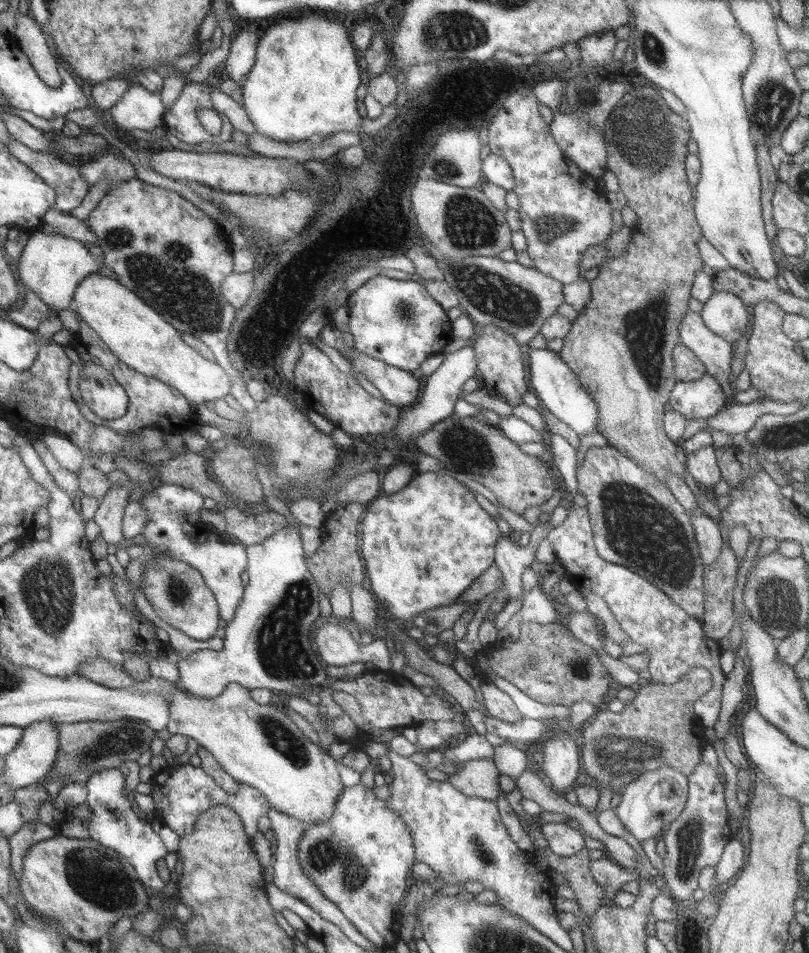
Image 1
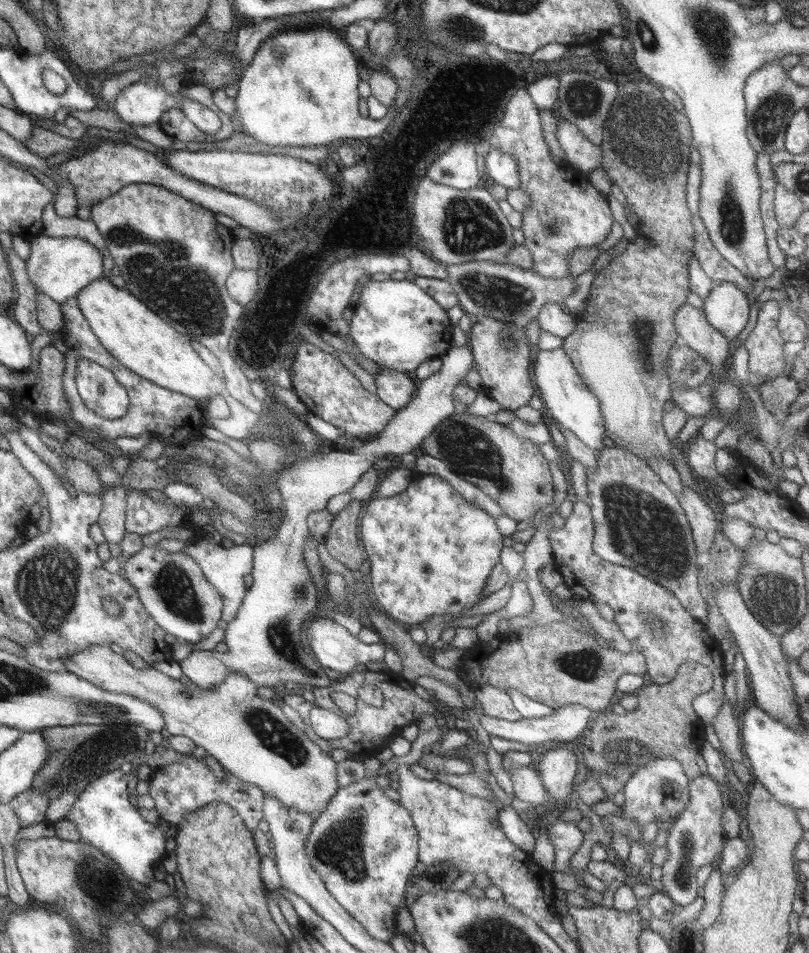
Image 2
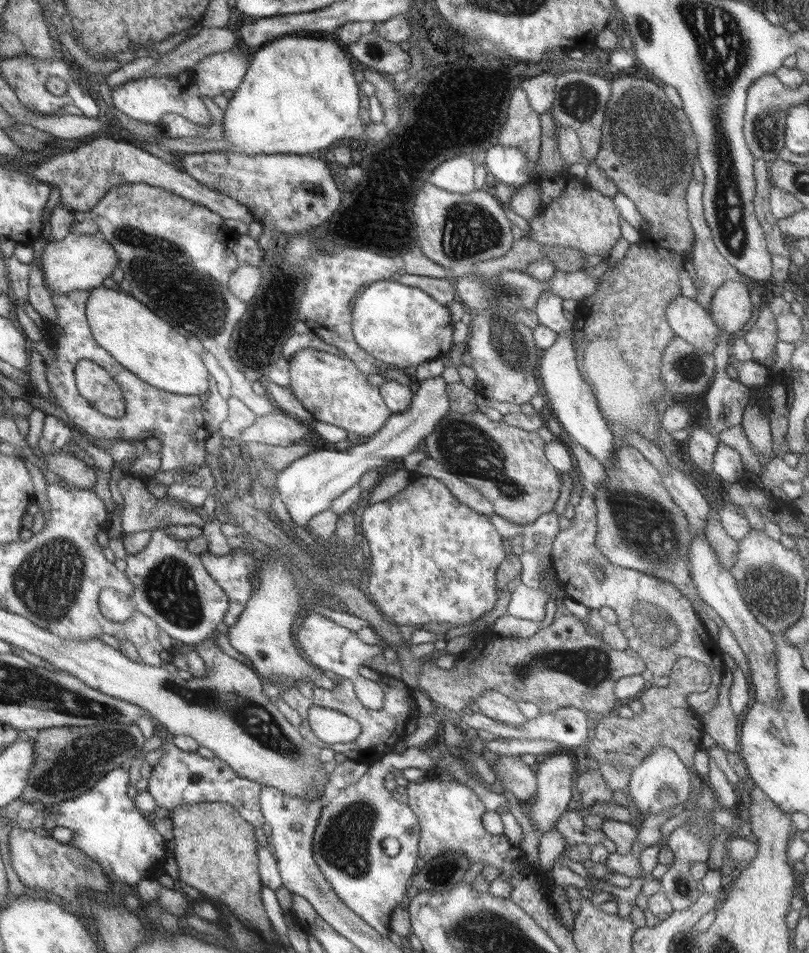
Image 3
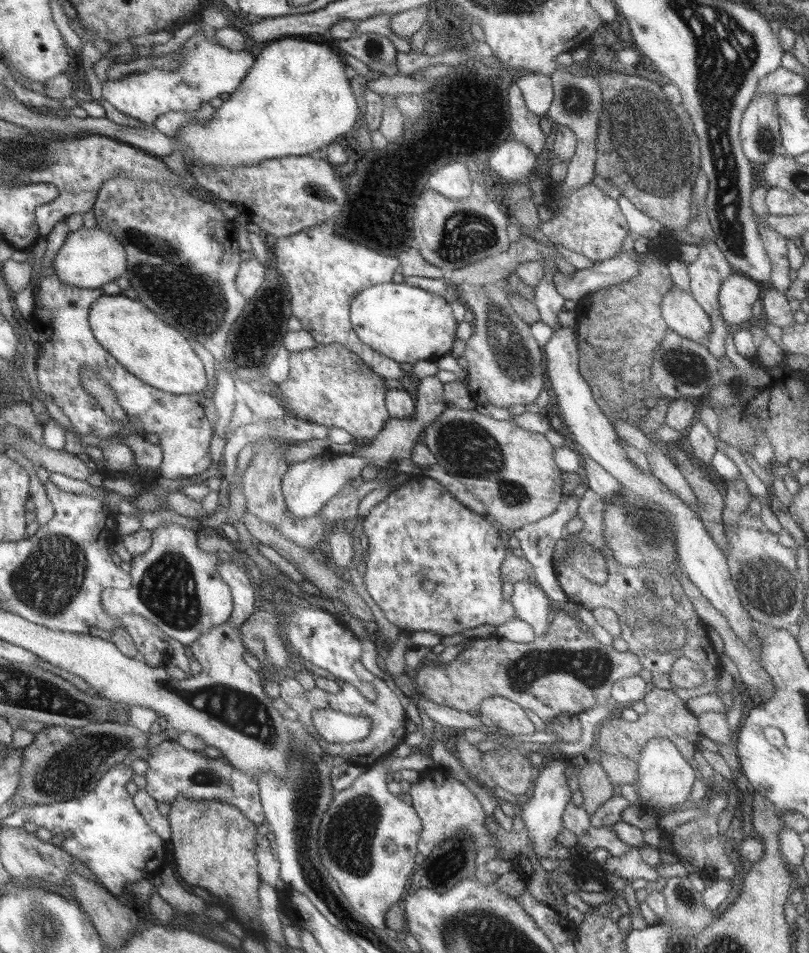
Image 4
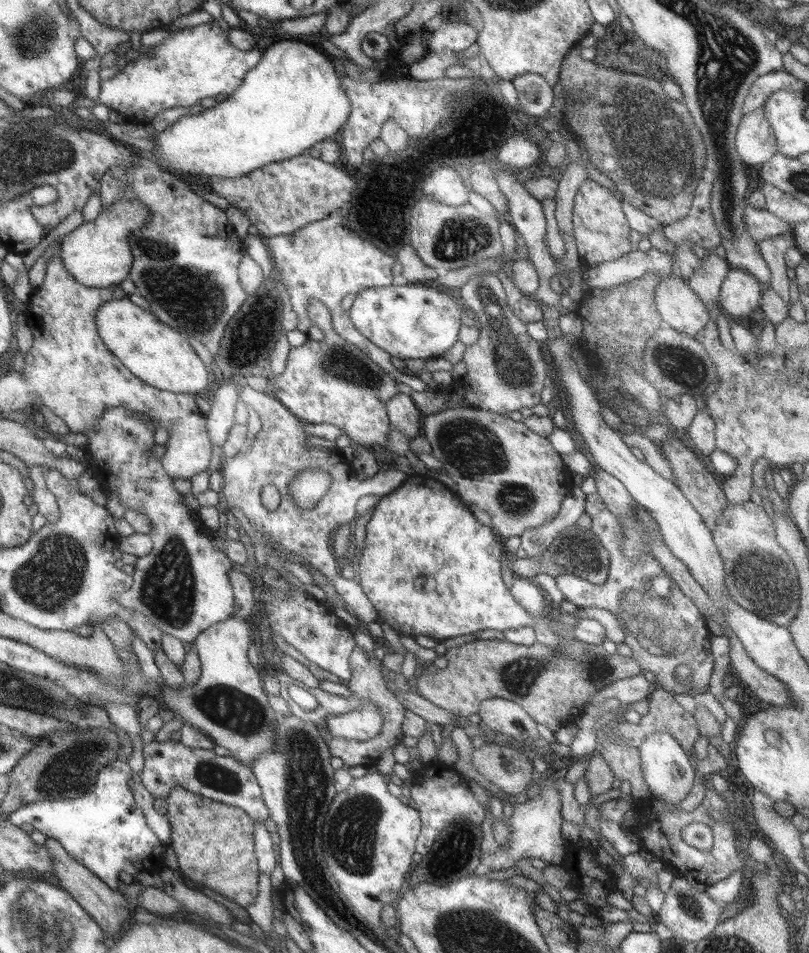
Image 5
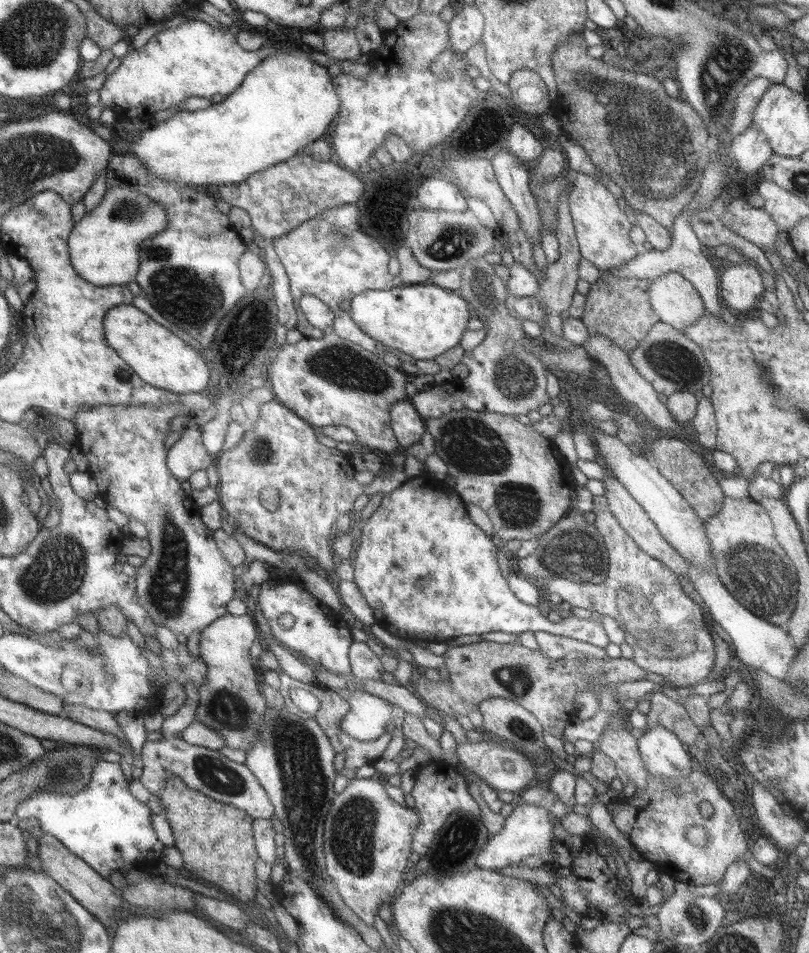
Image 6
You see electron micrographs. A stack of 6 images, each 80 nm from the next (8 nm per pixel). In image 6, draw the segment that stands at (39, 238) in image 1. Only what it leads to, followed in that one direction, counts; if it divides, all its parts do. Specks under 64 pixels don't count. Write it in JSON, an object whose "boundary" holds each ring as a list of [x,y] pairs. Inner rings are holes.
{"boundary":[[[125,182],[107,188],[98,208],[86,212],[69,236],[69,255],[73,267],[90,284],[126,285],[140,271],[141,244],[157,232],[165,231],[169,219],[161,204]]]}

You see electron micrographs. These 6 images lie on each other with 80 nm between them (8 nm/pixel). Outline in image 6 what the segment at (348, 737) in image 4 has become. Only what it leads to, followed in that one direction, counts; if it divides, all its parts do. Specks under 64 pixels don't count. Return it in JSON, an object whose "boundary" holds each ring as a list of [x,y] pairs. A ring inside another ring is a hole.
{"boundary":[[[352,685],[347,688],[337,688],[336,693],[340,694],[350,706],[350,710],[346,713],[346,716],[339,722],[339,727],[346,733],[362,742],[370,742],[380,738],[385,732],[388,724],[394,724],[392,738],[386,747],[386,750],[382,753],[382,758],[386,760],[393,760],[393,758],[400,754],[402,747],[405,743],[405,736],[402,734],[402,723],[405,714],[408,713],[405,709],[392,706],[392,704],[380,699],[376,696],[364,692],[364,690],[353,687]]]}

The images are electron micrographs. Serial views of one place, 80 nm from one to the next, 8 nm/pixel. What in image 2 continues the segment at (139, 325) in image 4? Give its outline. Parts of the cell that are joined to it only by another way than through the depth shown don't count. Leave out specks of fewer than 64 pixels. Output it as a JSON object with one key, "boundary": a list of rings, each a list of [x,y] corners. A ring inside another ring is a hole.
{"boundary":[[[105,277],[89,283],[75,297],[101,343],[132,372],[194,400],[210,400],[214,394],[222,394],[224,383],[194,352],[190,338],[178,334],[173,325],[128,289],[115,286]]]}

